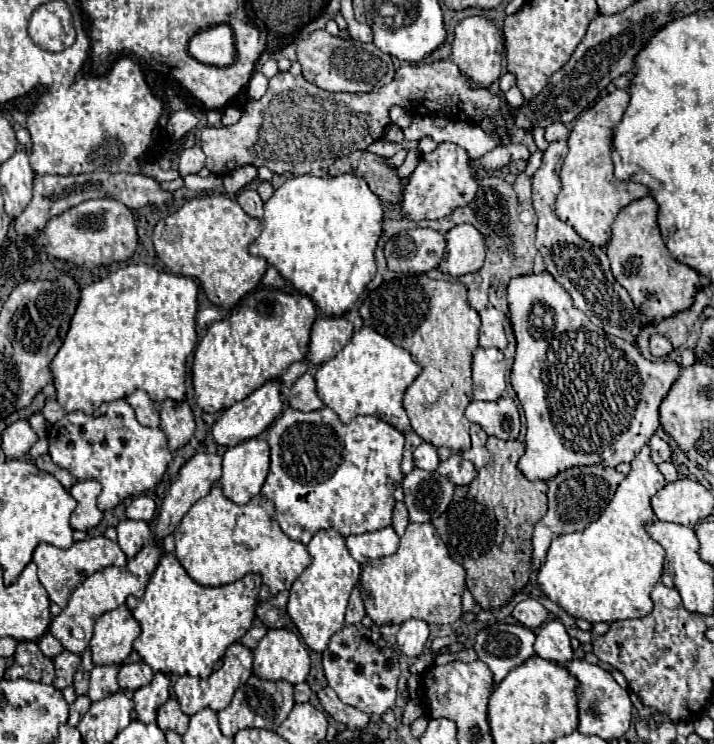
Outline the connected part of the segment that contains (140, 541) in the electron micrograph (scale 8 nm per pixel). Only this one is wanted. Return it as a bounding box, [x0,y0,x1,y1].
[116,519,152,559]

